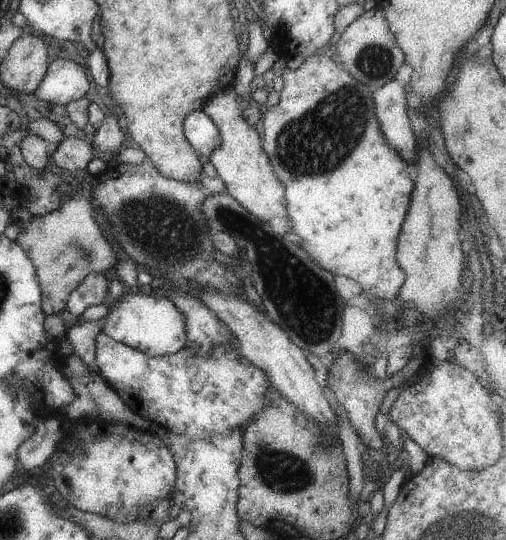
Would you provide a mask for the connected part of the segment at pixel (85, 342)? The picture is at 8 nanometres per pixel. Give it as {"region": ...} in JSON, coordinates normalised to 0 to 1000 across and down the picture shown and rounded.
{"region":[[[206,585],[194,594],[162,594],[156,587],[154,598],[134,607],[126,615],[126,622],[138,635],[142,656],[158,661],[158,669],[166,672],[166,680],[182,691],[196,691],[186,659],[190,646],[186,643],[186,622],[198,615],[198,602],[206,598]]]}

